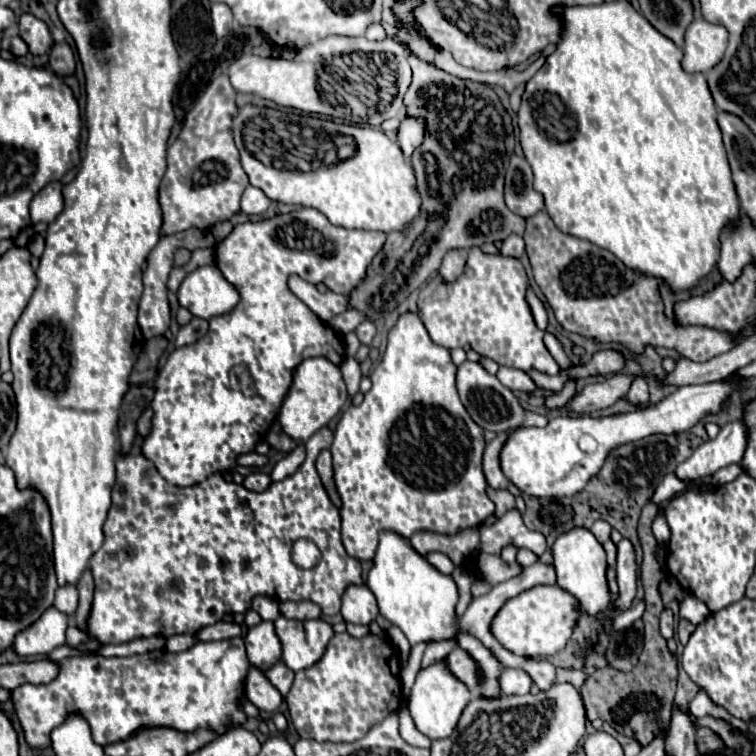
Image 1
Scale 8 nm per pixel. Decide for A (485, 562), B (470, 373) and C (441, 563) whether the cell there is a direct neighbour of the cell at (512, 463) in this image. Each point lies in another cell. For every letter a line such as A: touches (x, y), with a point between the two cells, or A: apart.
A: apart
B: touches (534, 425)
C: apart

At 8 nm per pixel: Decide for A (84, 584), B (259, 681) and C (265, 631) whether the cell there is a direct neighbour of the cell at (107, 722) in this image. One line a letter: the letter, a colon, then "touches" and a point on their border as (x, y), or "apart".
A: apart
B: touches (242, 683)
C: touches (245, 651)

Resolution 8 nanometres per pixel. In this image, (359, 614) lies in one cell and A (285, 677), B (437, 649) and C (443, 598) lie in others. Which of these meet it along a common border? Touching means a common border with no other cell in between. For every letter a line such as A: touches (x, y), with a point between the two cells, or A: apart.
A: apart
B: apart
C: touches (375, 598)

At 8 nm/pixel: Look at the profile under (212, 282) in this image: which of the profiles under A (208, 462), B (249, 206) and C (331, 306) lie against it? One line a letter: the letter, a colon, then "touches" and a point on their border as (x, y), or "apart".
A: touches (233, 285)
B: apart
C: apart

